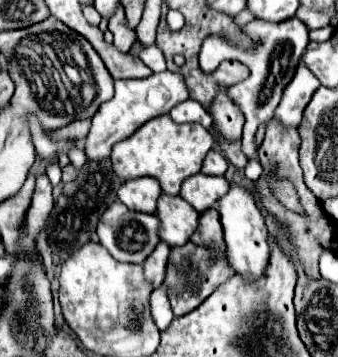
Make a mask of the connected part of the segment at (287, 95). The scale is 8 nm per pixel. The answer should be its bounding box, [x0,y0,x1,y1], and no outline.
[274,62,320,128]

